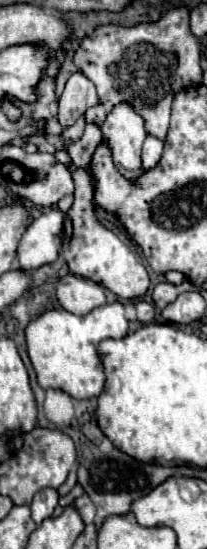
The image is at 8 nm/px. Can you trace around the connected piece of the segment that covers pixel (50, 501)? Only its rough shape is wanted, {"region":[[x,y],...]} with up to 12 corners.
{"region":[[53,488],[37,492],[31,502],[31,518],[41,524],[57,506]]}

